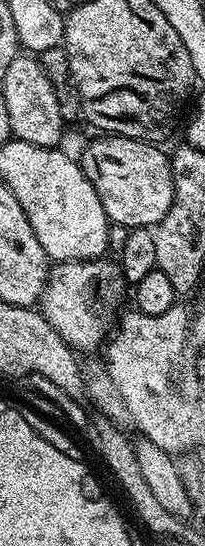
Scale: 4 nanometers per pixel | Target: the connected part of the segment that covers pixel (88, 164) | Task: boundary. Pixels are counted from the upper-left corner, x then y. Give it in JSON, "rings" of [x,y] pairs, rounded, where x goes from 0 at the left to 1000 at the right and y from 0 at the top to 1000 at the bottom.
{"rings":[[[522,244],[493,245],[488,255],[468,255],[429,271],[415,273],[395,284],[380,284],[380,297],[400,317],[420,317],[420,332],[439,332],[439,339],[459,339],[459,353],[478,353],[478,368],[498,368],[498,383],[517,383],[517,397],[532,410],[566,408],[600,419],[639,419],[654,416],[712,416],[727,419],[756,418],[761,410],[790,405],[790,397],[810,397],[810,390],[829,383],[829,375],[849,368],[849,324],[839,322],[839,293],[824,278],[795,277],[795,267],[756,262],[707,262],[698,255],[639,255],[634,251],[595,251],[590,247],[532,247]]]}

